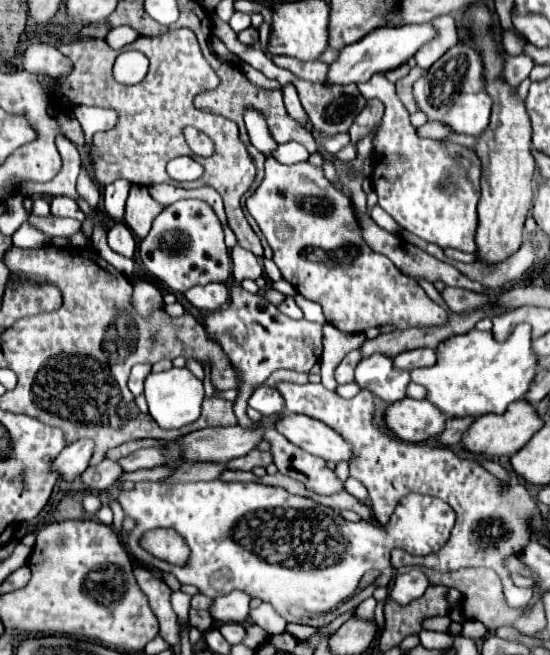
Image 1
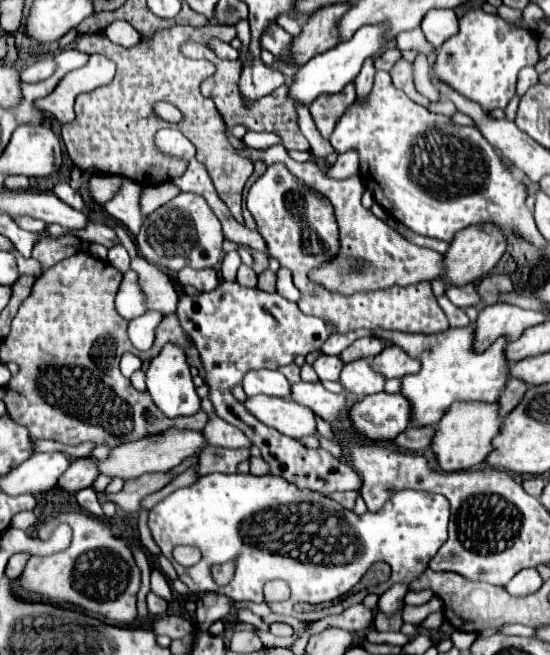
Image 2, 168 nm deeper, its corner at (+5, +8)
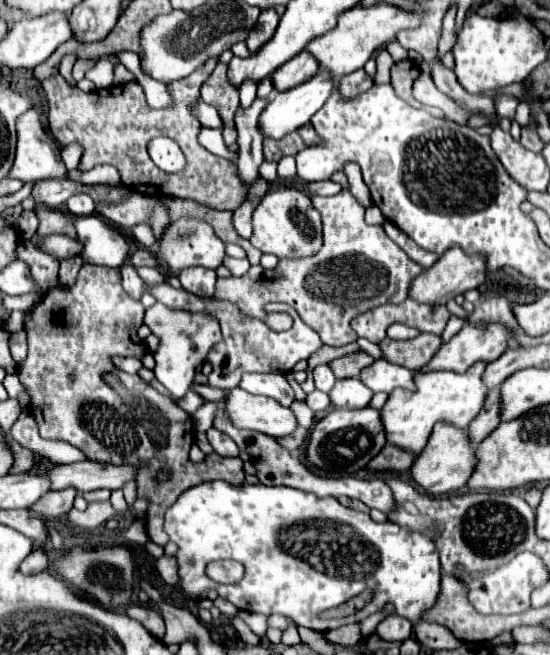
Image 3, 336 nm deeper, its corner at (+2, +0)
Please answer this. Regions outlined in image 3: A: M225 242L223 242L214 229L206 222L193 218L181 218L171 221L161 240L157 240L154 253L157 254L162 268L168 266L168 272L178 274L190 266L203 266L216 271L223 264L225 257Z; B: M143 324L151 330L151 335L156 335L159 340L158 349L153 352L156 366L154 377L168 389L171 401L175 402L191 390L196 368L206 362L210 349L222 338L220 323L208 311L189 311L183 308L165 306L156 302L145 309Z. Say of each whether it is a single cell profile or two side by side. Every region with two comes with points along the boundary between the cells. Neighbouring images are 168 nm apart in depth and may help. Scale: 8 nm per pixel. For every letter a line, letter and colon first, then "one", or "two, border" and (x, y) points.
A: one
B: one

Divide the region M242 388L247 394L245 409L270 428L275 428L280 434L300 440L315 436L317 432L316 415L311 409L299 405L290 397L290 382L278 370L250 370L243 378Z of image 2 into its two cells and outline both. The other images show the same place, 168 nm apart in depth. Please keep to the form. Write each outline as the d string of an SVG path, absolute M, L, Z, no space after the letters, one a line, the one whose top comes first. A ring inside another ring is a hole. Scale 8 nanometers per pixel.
M250 370L243 378L242 388L247 397L290 397L290 382L278 370Z
M248 397L244 405L263 424L289 438L301 441L302 438L315 436L318 431L316 415L291 397Z

